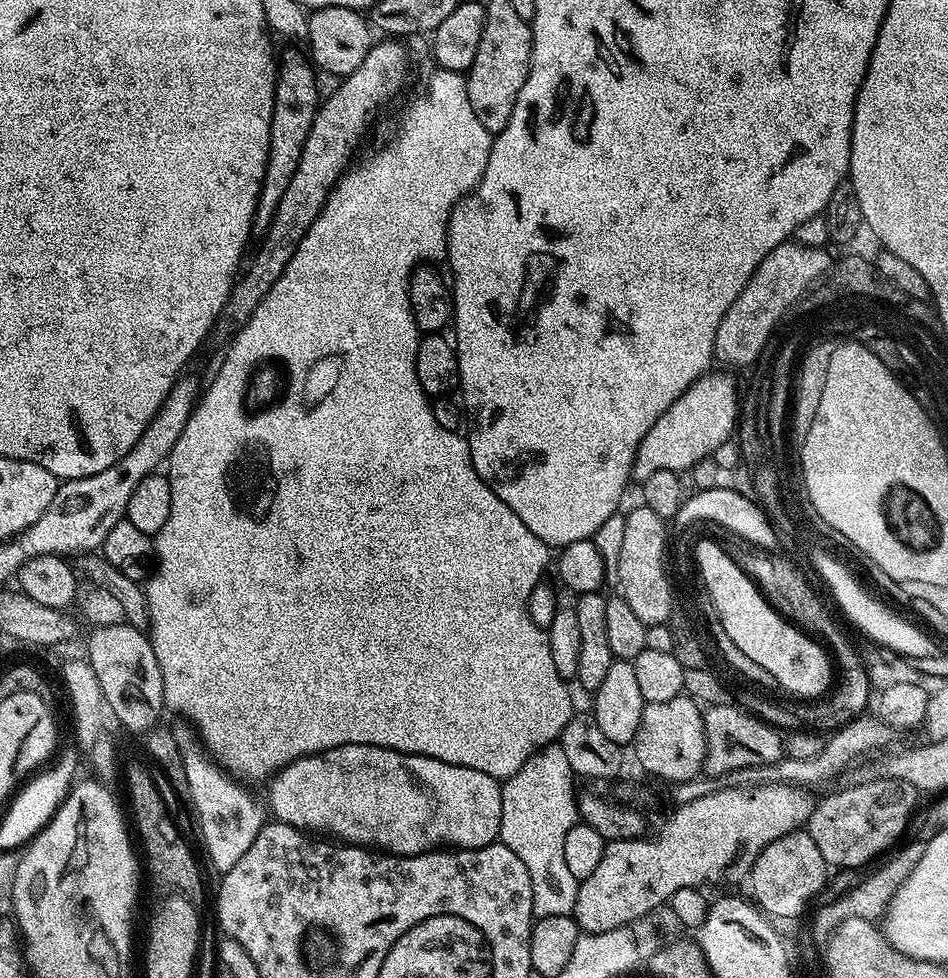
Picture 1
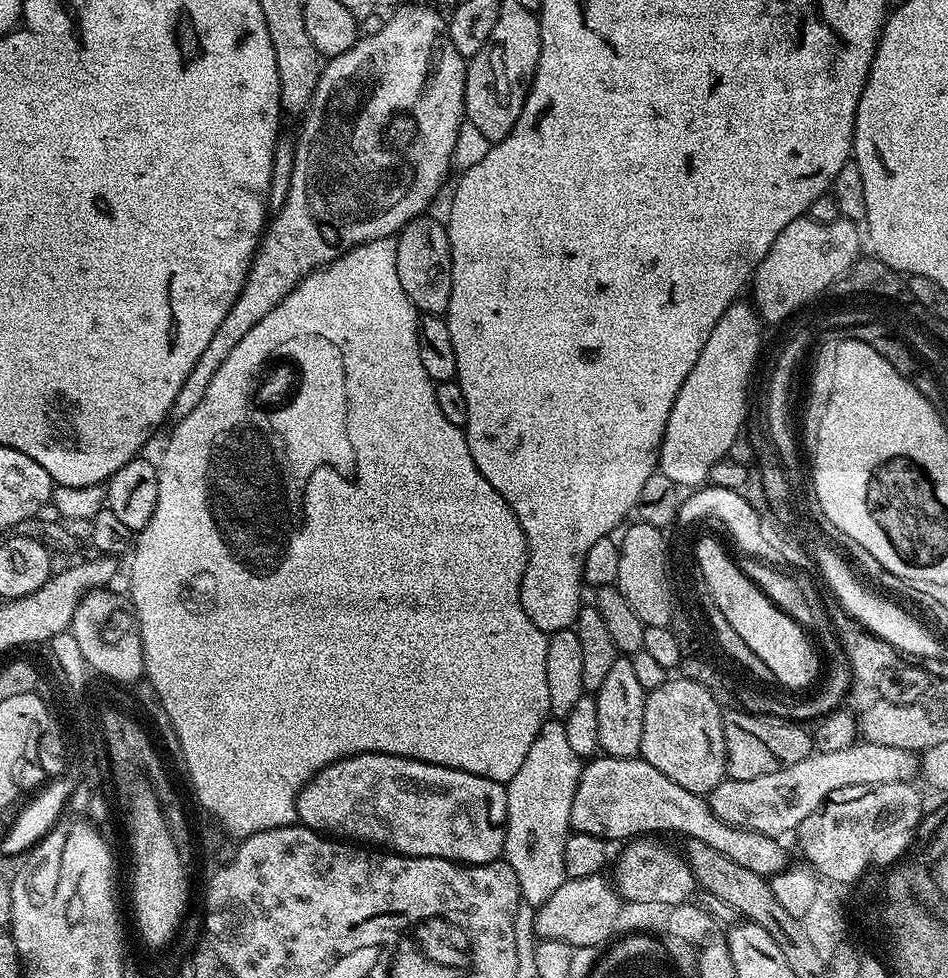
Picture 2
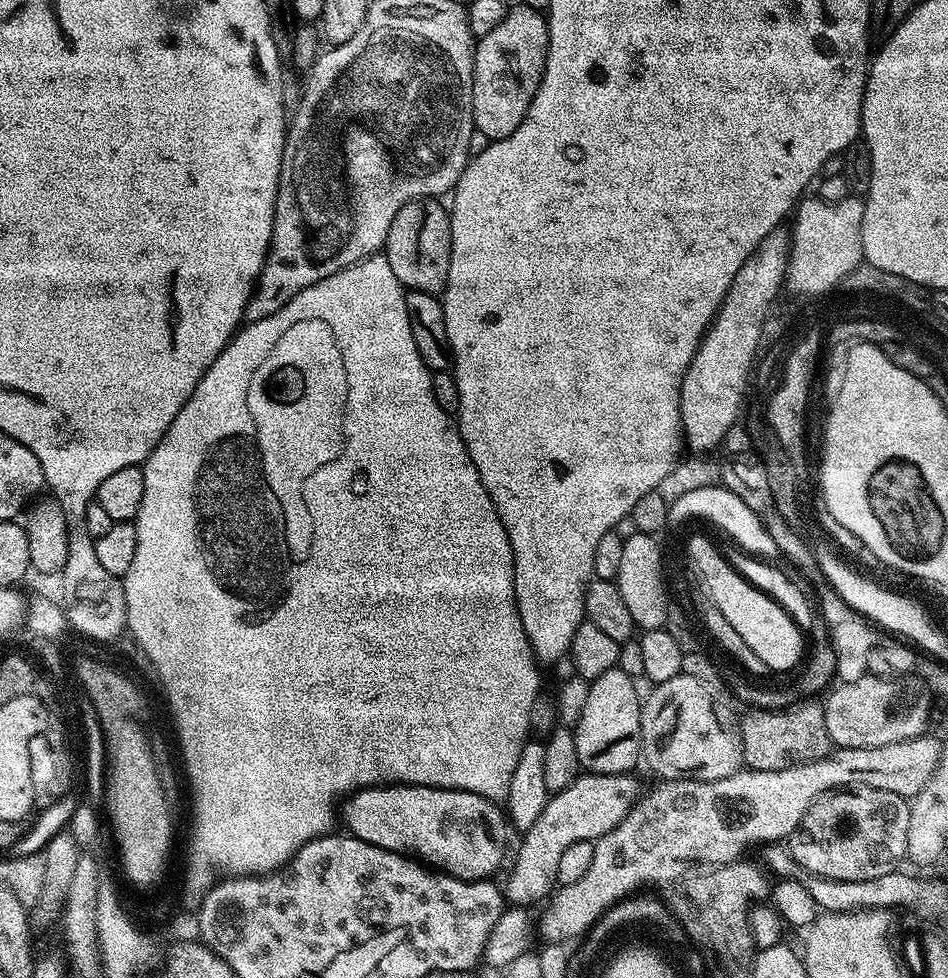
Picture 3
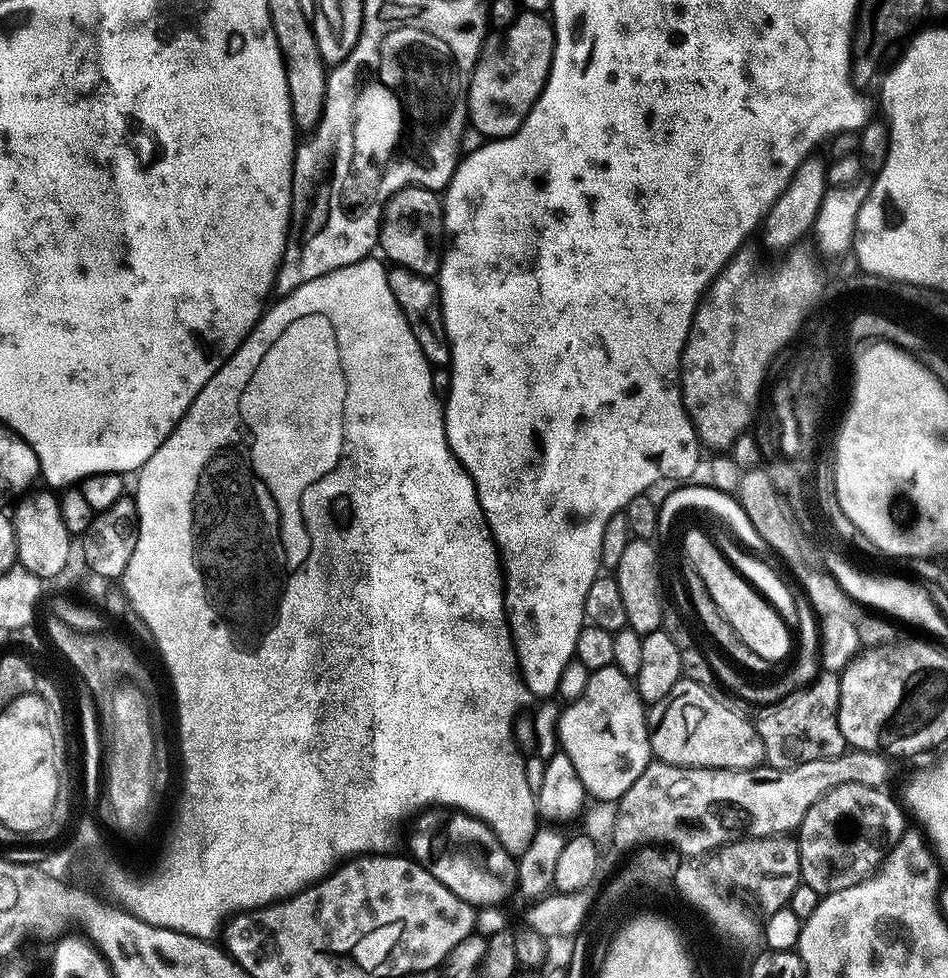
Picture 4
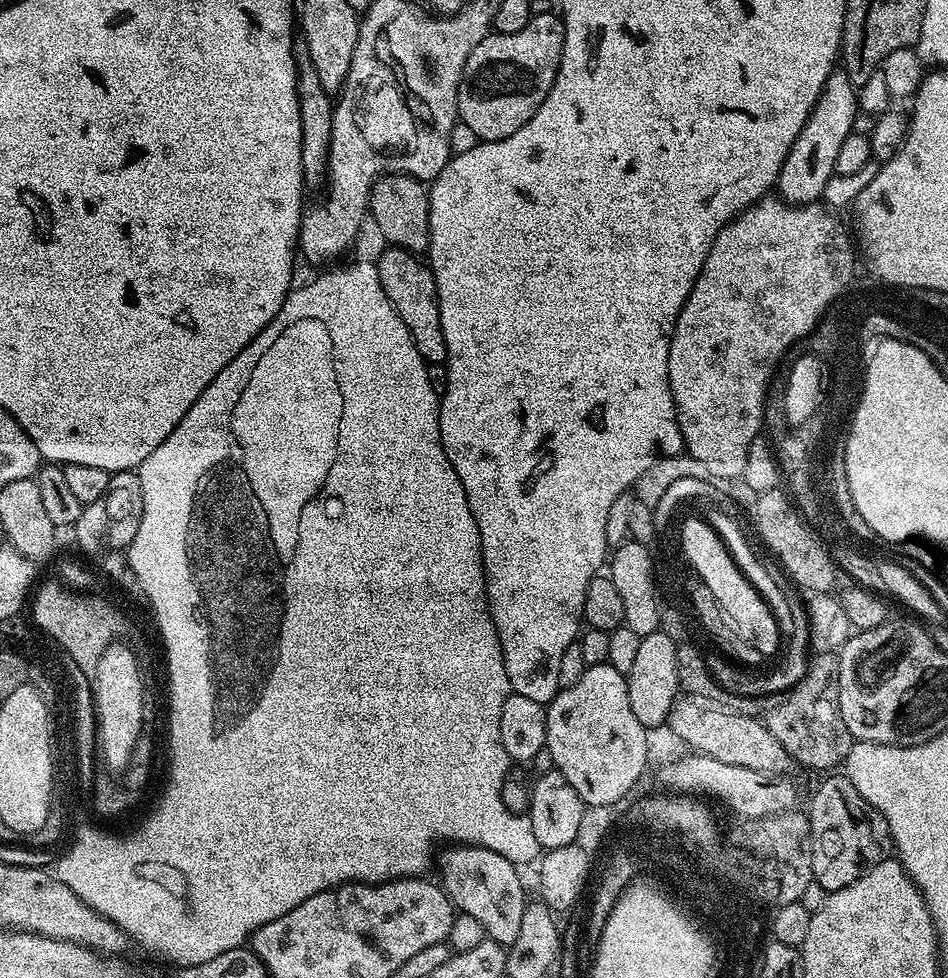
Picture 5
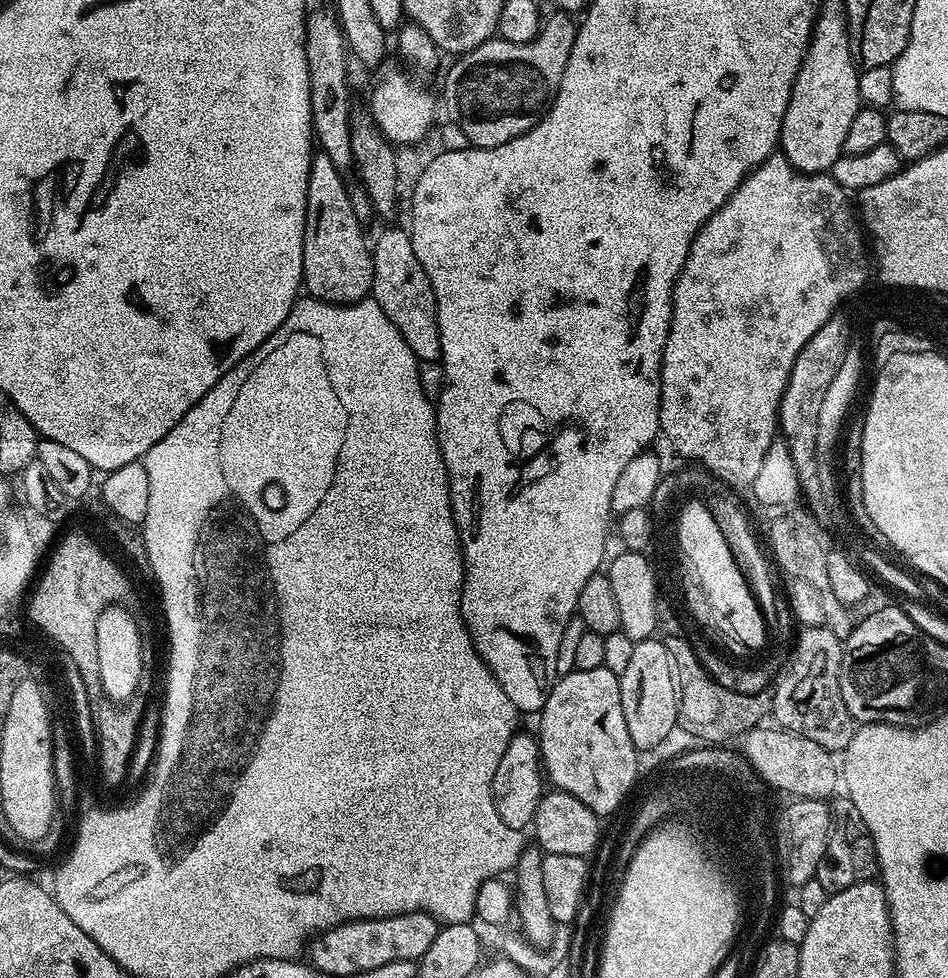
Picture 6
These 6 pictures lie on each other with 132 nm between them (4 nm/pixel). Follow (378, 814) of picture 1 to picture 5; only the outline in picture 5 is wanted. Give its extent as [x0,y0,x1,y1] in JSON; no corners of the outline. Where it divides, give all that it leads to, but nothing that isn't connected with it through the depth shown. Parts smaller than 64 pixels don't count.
[438,844,526,946]

